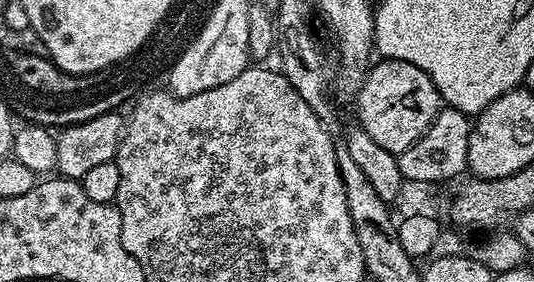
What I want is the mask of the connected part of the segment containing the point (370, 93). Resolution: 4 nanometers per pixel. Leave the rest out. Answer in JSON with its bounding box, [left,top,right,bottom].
[355,59,443,154]

